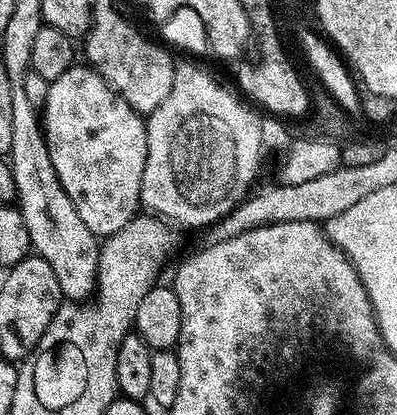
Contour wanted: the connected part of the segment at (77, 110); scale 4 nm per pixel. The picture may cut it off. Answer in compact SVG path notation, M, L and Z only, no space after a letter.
M83 63L72 65L65 75L50 82L47 99L41 106L43 139L47 144L53 171L65 195L77 207L77 215L96 237L106 239L121 231L140 212L143 172L147 158L147 127L144 118L131 109L99 73Z

